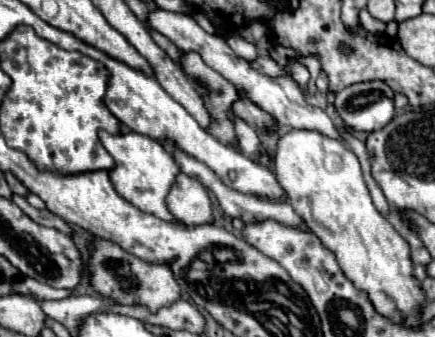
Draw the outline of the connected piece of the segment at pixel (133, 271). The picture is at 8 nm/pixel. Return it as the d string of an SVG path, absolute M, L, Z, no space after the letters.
M94 236L90 244L90 286L98 290L100 296L112 300L112 304L140 304L146 306L152 314L158 312L164 306L170 306L180 300L180 286L172 274L170 264L150 264L140 258L134 258L130 252L118 248L112 240L104 240L100 236Z

